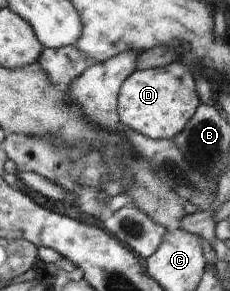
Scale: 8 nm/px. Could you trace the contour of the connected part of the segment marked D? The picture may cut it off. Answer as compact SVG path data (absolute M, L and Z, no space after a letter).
M180 61L159 69L135 70L122 82L117 98L120 122L153 139L173 139L178 136L201 103L193 74Z

